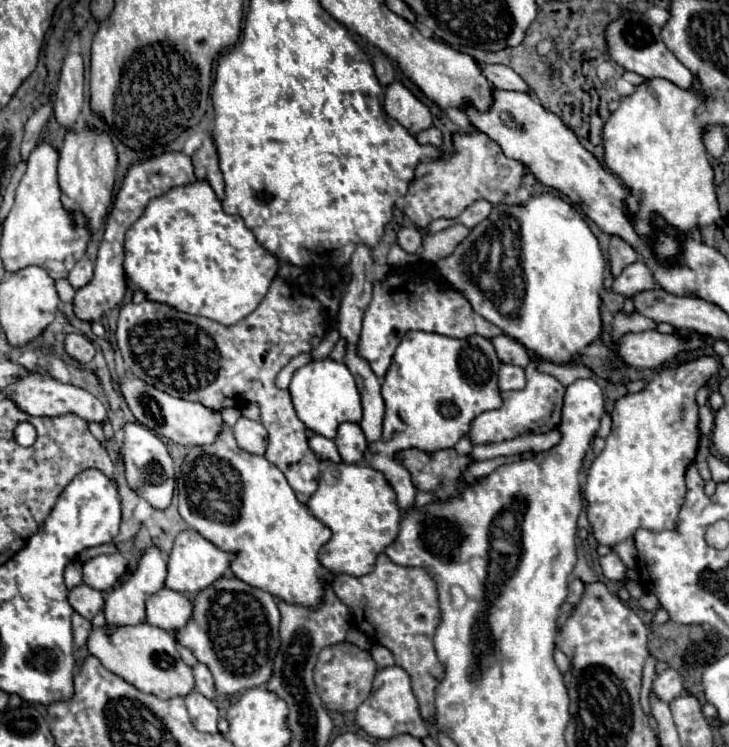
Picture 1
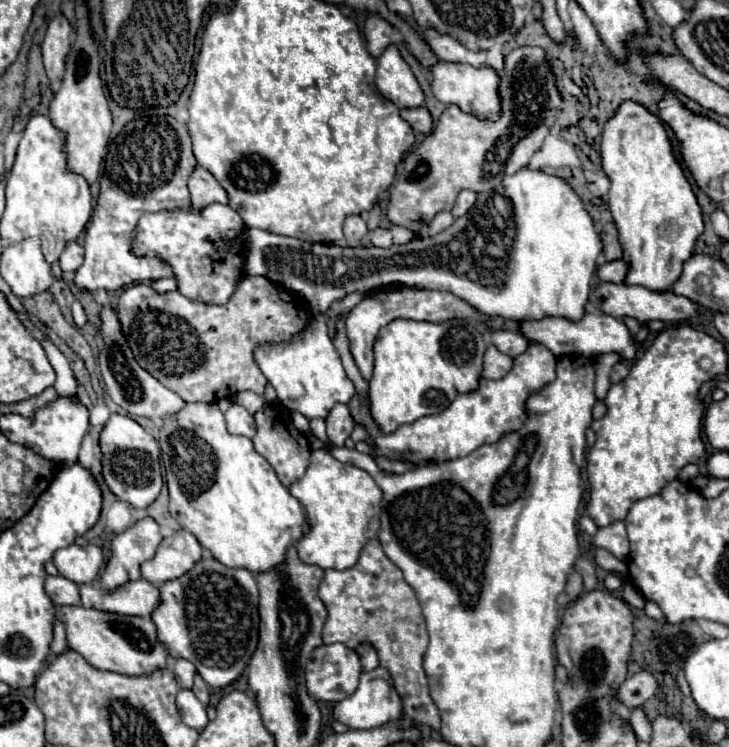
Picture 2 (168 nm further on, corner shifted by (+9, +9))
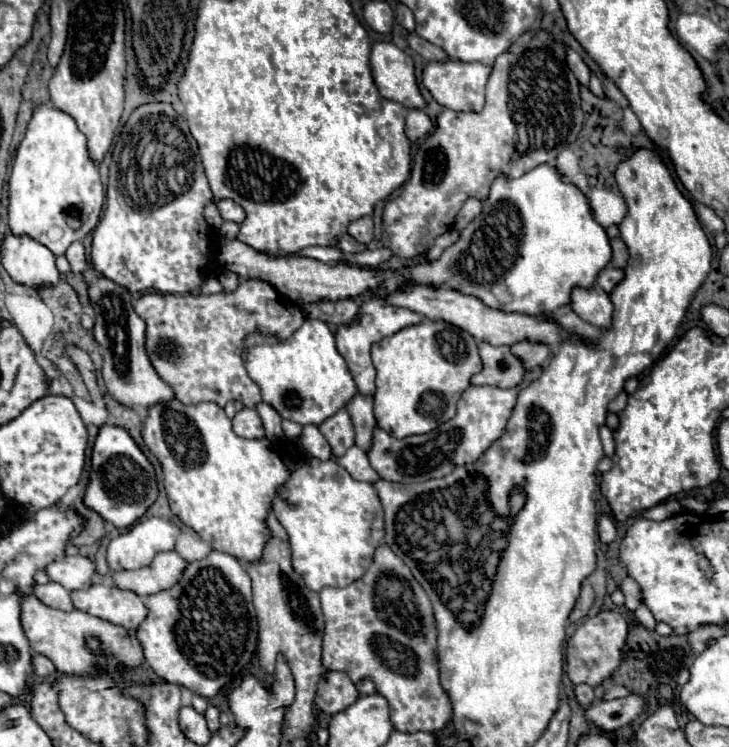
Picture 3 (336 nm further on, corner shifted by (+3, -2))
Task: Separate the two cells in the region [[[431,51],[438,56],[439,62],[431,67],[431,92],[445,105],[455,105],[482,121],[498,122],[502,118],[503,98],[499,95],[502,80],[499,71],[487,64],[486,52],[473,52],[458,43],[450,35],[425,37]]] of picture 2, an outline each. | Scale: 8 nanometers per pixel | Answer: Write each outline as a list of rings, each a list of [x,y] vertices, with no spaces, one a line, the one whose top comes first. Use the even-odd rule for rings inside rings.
[[[439,35],[439,37],[425,37],[426,43],[430,44],[431,51],[434,51],[439,60],[452,63],[470,64],[474,68],[489,67],[487,64],[486,52],[473,52],[458,43],[450,35]]]
[[[439,60],[431,67],[431,92],[445,105],[455,105],[482,121],[498,122],[502,118],[503,98],[499,95],[502,80],[499,71],[492,67],[474,68],[470,64]]]

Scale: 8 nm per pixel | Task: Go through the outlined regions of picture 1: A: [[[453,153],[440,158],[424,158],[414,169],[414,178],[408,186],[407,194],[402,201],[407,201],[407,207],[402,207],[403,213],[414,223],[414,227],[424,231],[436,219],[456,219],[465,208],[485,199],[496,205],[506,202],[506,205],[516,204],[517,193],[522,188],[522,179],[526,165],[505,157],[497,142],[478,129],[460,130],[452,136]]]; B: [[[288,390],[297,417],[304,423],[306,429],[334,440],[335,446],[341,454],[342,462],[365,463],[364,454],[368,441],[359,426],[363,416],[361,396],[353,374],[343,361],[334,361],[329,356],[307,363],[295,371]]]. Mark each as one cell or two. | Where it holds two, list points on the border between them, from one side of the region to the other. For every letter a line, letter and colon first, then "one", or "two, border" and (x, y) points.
A: one
B: two, border (358, 423), (349, 420), (344, 421), (337, 428), (334, 439)

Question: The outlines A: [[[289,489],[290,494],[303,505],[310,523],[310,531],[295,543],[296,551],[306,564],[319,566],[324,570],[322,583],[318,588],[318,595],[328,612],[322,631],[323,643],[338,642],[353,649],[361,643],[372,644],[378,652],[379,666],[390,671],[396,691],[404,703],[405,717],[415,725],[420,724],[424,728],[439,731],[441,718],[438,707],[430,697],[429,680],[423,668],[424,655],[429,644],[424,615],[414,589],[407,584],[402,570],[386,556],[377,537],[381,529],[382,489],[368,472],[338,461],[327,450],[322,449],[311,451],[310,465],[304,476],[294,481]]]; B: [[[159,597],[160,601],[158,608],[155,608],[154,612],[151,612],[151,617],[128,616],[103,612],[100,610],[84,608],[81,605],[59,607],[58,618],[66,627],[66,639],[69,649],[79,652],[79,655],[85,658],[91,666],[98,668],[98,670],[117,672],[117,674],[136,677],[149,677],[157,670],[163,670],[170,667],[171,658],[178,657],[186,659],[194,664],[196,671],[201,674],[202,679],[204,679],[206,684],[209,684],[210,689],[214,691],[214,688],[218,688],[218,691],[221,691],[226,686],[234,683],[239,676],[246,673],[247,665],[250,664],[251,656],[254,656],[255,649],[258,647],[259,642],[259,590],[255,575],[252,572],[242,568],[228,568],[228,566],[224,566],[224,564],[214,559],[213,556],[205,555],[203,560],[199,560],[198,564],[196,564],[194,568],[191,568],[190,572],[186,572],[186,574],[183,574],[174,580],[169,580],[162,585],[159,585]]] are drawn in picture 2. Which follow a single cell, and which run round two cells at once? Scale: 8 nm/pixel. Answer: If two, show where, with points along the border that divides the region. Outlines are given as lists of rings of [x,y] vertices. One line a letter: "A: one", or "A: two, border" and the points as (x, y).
A: two, border (376, 537), (361, 548), (358, 559), (350, 567), (324, 571)
B: two, border (151, 617), (157, 637), (164, 644), (171, 657)

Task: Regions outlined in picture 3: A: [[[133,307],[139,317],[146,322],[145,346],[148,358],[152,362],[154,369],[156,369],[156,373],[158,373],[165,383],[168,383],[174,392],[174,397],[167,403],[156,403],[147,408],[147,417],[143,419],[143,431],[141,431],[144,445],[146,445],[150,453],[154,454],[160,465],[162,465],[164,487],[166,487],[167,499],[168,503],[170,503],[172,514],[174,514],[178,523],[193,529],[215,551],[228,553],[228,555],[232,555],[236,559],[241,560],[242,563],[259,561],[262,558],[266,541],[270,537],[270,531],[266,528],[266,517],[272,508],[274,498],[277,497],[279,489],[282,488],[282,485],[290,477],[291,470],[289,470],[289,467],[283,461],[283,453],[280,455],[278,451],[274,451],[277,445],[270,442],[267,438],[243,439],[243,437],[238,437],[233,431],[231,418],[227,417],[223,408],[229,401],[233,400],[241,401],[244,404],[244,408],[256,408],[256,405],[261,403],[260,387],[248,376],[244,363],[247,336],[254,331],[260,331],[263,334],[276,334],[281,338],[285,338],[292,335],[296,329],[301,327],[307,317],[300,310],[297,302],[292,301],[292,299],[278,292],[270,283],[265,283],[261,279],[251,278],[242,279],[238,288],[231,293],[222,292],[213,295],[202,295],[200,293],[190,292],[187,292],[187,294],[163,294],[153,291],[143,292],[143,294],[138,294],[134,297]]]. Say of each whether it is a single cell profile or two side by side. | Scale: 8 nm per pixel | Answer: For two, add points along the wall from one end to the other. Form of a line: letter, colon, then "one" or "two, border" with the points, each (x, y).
A: two, border (173, 397), (178, 398), (185, 404), (205, 400), (215, 402), (223, 407)

